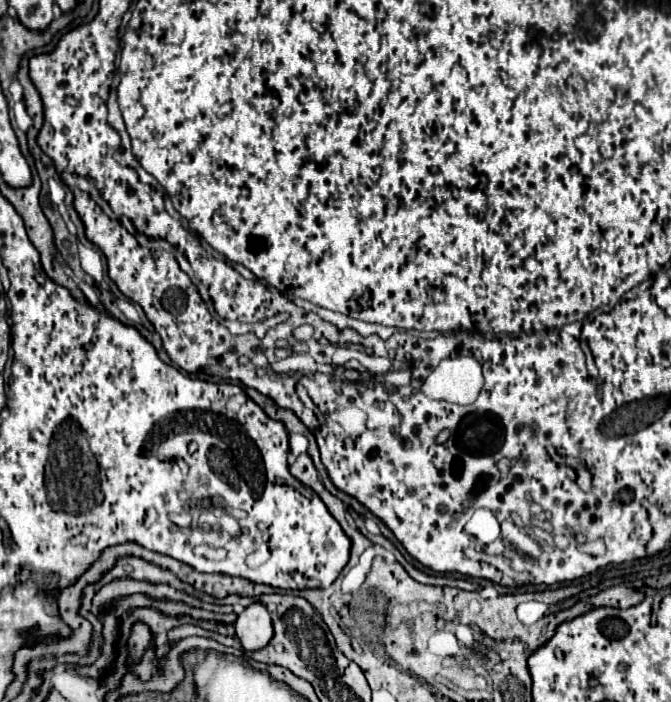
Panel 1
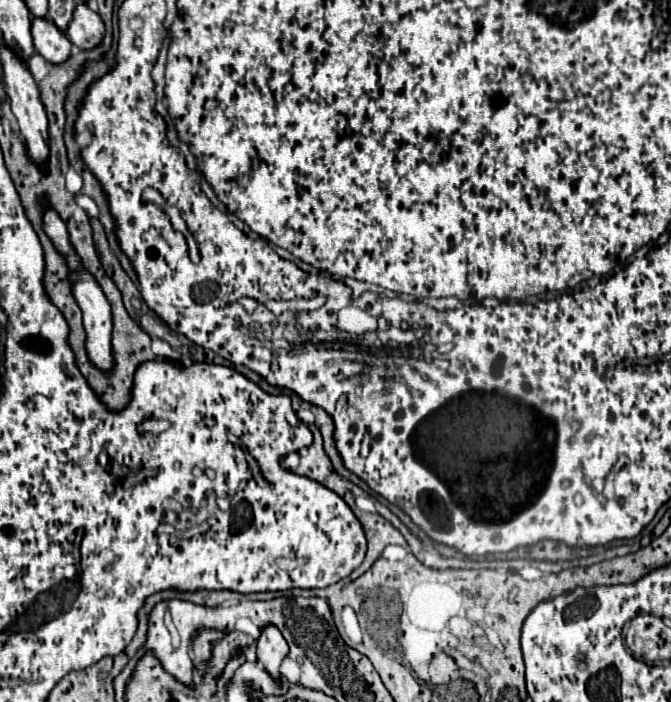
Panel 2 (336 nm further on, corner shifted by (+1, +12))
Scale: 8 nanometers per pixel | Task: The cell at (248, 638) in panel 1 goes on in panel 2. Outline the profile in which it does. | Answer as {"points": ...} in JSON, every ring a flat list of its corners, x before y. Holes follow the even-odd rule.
{"points":[[268,624,262,628,260,638,256,640,256,648,258,648,258,662,272,674,278,676,280,672,280,664,284,660,284,656,288,654,288,644,284,640,284,636,278,632,278,628,274,624]]}

